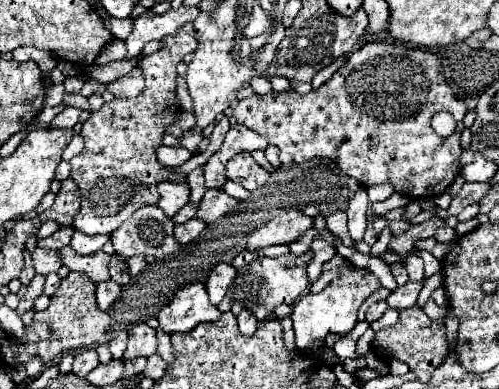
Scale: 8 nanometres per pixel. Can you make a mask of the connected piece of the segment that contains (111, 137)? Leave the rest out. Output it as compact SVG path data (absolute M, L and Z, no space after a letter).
M187 23L177 31L173 37L163 39L163 47L153 55L143 55L141 69L145 71L145 89L135 99L113 99L111 103L105 103L99 111L91 113L91 117L83 123L81 137L85 141L85 147L79 155L75 155L71 165L71 179L81 189L81 211L73 219L73 227L85 235L109 235L113 233L137 207L143 205L155 205L157 195L157 183L159 181L177 181L183 183L185 175L175 175L163 169L163 165L155 159L155 149L161 145L161 137L165 133L165 125L175 121L175 111L179 111L175 101L175 79L177 79L177 63L197 49L197 39L193 25Z

